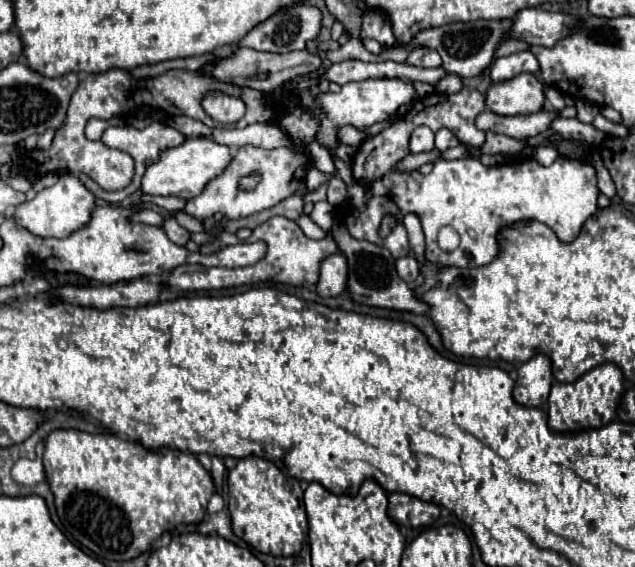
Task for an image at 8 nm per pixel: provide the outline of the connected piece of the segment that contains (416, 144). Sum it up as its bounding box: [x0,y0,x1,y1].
[409,127,433,153]

